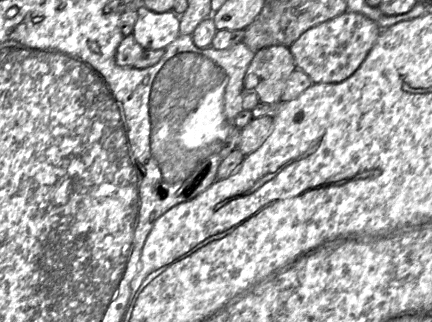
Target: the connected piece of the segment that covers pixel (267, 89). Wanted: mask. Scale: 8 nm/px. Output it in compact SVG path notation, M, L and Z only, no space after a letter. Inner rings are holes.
M272 45L257 52L244 78L246 91L254 91L260 103L281 102L287 80L296 70L296 63L289 47Z

